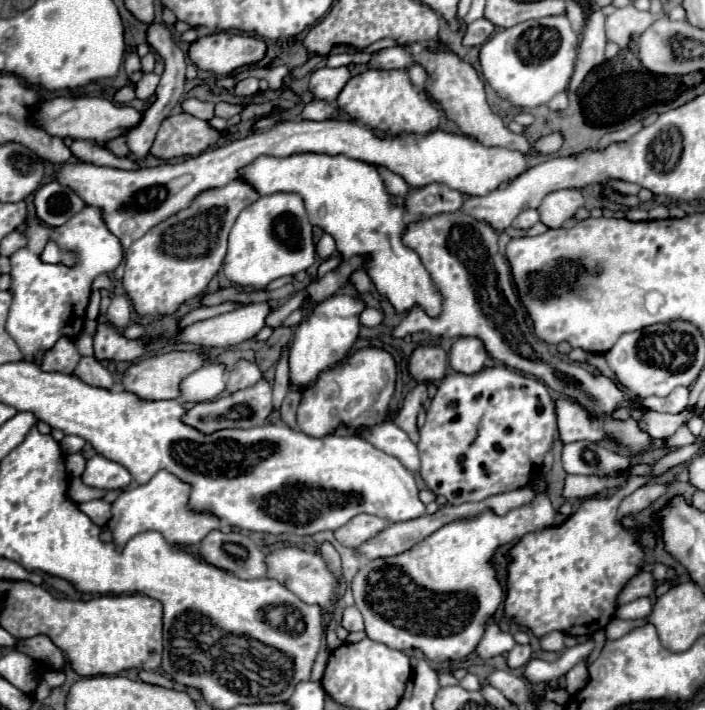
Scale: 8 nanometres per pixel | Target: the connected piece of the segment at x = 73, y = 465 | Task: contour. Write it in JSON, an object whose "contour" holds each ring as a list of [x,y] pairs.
{"contour":[[[71,454],[71,456],[67,456],[67,470],[69,470],[71,476],[81,476],[83,466],[85,466],[85,458],[83,458],[81,454]]]}

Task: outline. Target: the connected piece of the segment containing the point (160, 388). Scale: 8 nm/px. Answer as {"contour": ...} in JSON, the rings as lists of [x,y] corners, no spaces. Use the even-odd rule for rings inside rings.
{"contour":[[[191,350],[191,352],[167,352],[167,354],[157,354],[151,358],[145,358],[141,362],[135,362],[127,368],[123,386],[125,390],[135,392],[137,396],[145,400],[167,400],[167,398],[179,398],[179,382],[187,378],[187,374],[199,370],[199,366],[207,364],[207,354],[201,350]]]}

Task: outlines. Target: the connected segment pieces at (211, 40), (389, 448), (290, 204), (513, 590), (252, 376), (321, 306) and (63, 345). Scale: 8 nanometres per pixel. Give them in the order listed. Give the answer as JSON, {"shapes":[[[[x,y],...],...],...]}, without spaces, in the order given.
{"shapes":[[[[217,32],[197,38],[189,46],[191,62],[215,74],[231,74],[239,66],[253,64],[265,54],[265,42],[255,36]]],[[[383,422],[379,426],[373,426],[371,430],[363,430],[361,438],[369,440],[379,450],[395,456],[401,460],[401,464],[407,470],[419,470],[419,452],[417,446],[411,442],[407,432],[403,432],[393,422]]],[[[291,192],[261,196],[247,206],[229,232],[229,248],[223,262],[225,276],[237,286],[263,288],[281,276],[295,276],[315,262],[311,222],[303,198]]],[[[609,496],[609,498],[589,498],[589,500],[585,500],[585,502],[577,508],[577,512],[571,514],[563,524],[559,524],[559,526],[547,526],[547,528],[543,528],[543,530],[525,534],[525,536],[509,550],[511,562],[509,562],[509,566],[507,566],[507,598],[505,598],[505,610],[503,610],[505,616],[511,618],[515,624],[529,628],[537,638],[543,638],[543,636],[547,636],[547,634],[551,634],[551,632],[555,632],[555,630],[557,630],[557,632],[563,632],[563,634],[569,634],[569,636],[591,636],[591,634],[595,634],[597,630],[603,630],[603,628],[613,620],[613,616],[615,616],[615,612],[617,612],[617,598],[619,598],[621,590],[625,588],[625,584],[627,584],[633,576],[637,576],[637,574],[641,572],[641,568],[643,568],[643,564],[645,564],[645,550],[643,550],[643,546],[639,544],[637,536],[635,536],[633,532],[627,532],[627,530],[619,524],[619,520],[617,520],[617,508],[619,508],[619,504],[621,504],[621,500],[617,502],[613,496]]],[[[241,360],[235,364],[235,368],[229,372],[229,378],[227,378],[227,392],[237,392],[237,390],[243,390],[243,388],[249,388],[253,386],[255,382],[259,382],[263,378],[261,370],[257,368],[257,364],[253,362],[247,362],[247,360]]],[[[335,294],[331,298],[335,300],[323,300],[313,306],[307,312],[311,316],[305,316],[295,330],[295,338],[289,348],[289,380],[299,382],[299,386],[311,386],[311,382],[315,382],[323,370],[329,370],[335,366],[335,362],[341,362],[357,340],[359,314],[365,304],[345,294]]],[[[63,336],[63,338],[59,338],[59,342],[55,342],[55,346],[51,350],[45,350],[43,354],[35,356],[33,362],[43,370],[73,374],[79,360],[81,360],[81,354],[79,354],[75,342],[67,336]]]]}

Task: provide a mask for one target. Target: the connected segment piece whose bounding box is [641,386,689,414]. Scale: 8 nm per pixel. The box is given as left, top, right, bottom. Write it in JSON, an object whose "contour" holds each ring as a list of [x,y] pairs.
{"contour":[[[677,386],[669,396],[651,396],[651,398],[645,398],[641,402],[645,408],[651,408],[651,410],[657,410],[657,412],[681,412],[687,404],[689,404],[689,388],[685,386]]]}

